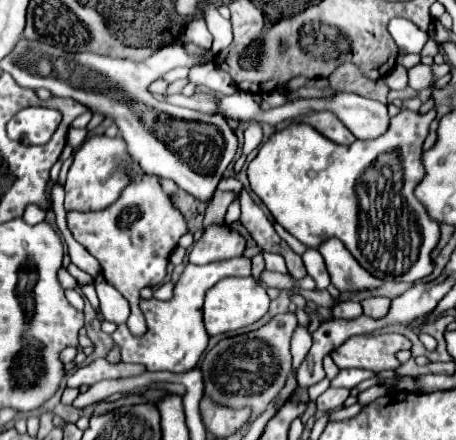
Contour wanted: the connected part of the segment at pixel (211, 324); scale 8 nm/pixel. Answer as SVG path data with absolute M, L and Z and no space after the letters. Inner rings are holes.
M223 278L211 292L205 296L205 306L203 306L203 324L209 336L217 334L227 334L237 328L245 328L259 318L263 318L269 310L269 296L265 288L253 278Z

